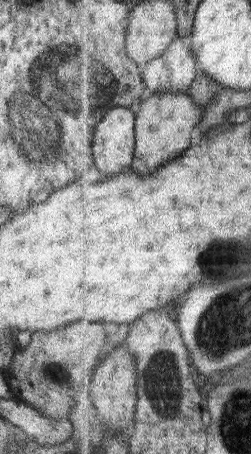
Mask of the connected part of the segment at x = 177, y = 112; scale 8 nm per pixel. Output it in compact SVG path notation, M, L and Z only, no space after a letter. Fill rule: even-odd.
M162 90L141 102L138 107L137 161L132 165L132 169L141 174L156 173L158 169L166 167L170 161L192 148L192 131L200 128L205 120L205 108L206 106L203 107L196 101L191 91Z

